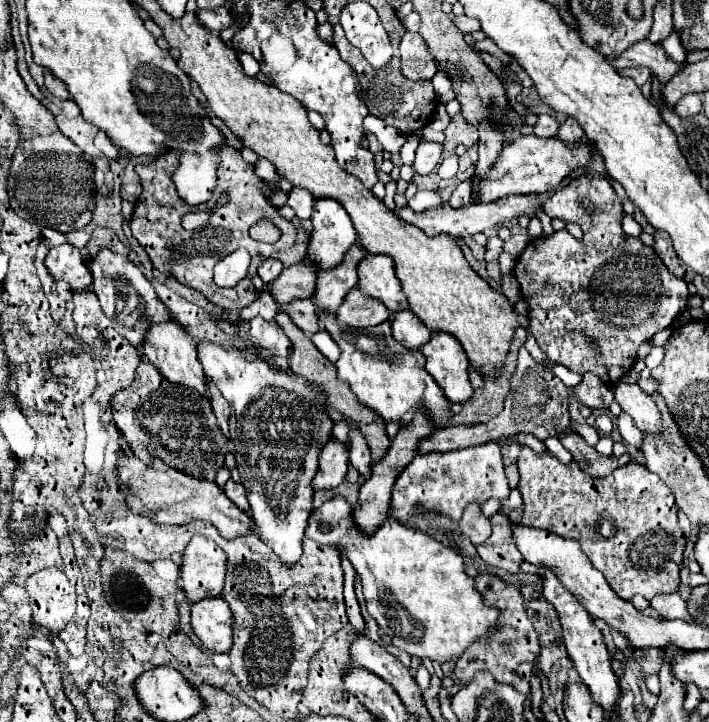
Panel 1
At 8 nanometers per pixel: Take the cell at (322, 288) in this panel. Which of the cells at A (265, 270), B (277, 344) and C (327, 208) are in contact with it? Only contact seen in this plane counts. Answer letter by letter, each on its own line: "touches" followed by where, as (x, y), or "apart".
A: apart
B: apart
C: touches (341, 261)

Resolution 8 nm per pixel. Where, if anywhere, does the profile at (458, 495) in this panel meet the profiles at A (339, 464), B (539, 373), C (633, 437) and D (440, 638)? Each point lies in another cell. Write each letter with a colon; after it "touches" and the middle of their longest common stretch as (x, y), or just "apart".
A: apart
B: touches (459, 448)
C: apart
D: touches (398, 520)

